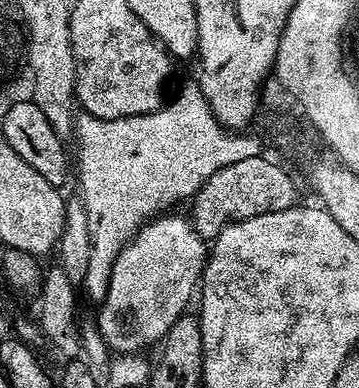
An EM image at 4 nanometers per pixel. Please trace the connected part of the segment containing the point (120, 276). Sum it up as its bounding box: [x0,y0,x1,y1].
[96,212,208,355]

